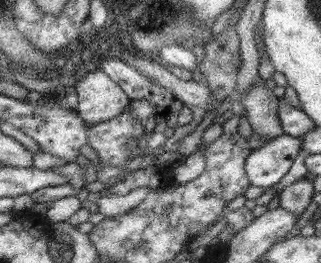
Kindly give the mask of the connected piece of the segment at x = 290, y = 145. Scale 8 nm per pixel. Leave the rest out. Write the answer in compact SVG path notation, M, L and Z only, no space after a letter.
M282 134L264 142L245 158L243 169L249 185L266 188L275 185L287 173L301 150L301 139Z

